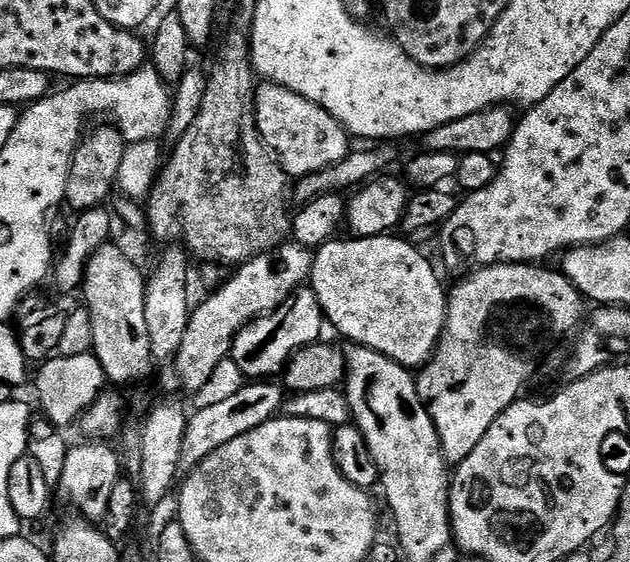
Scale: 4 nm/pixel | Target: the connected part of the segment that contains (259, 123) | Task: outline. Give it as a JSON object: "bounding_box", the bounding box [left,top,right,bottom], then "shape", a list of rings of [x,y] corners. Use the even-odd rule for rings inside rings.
{"bounding_box":[253,83,351,180],"shape":[[[273,83],[263,85],[265,86],[261,87],[260,85],[258,87],[253,96],[254,122],[261,136],[261,141],[280,164],[281,170],[284,171],[286,177],[300,180],[317,171],[336,166],[345,160],[346,155],[351,152],[350,137],[325,109],[282,86]]]}

